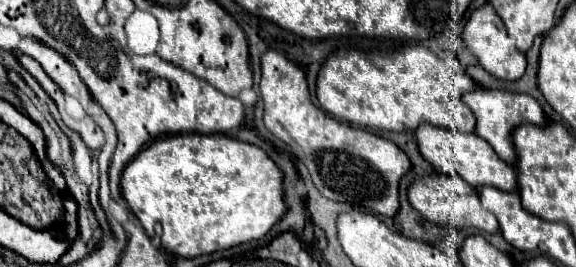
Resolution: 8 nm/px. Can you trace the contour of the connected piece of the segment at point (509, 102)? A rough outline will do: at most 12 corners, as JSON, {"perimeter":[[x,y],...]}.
{"perimeter":[[479,86],[463,96],[477,118],[475,134],[515,164],[509,134],[545,124],[527,94]]}

